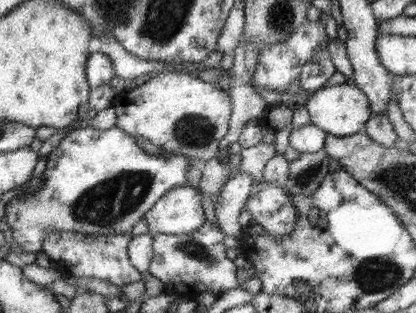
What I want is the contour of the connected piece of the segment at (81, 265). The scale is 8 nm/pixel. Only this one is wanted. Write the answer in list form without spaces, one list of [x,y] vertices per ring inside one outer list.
[[[54,230],[44,238],[42,251],[52,261],[66,262],[72,277],[107,280],[107,282],[122,288],[124,285],[143,279],[140,270],[133,266],[132,260],[129,258],[128,244],[131,242],[132,236],[131,232],[126,232],[125,234],[112,232],[105,236],[104,234],[89,235]]]

